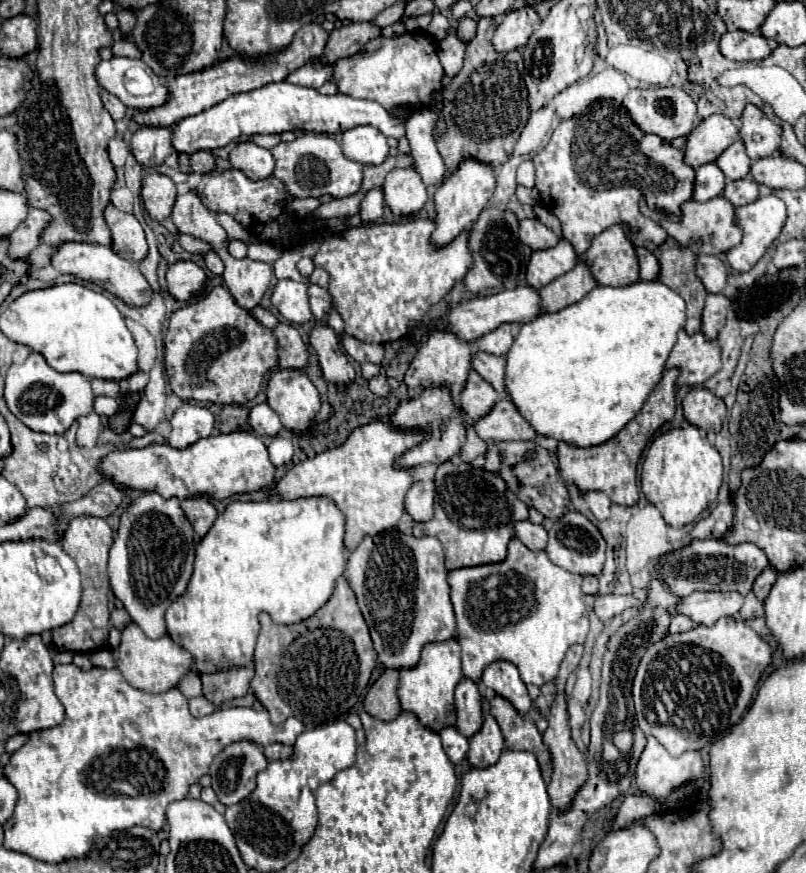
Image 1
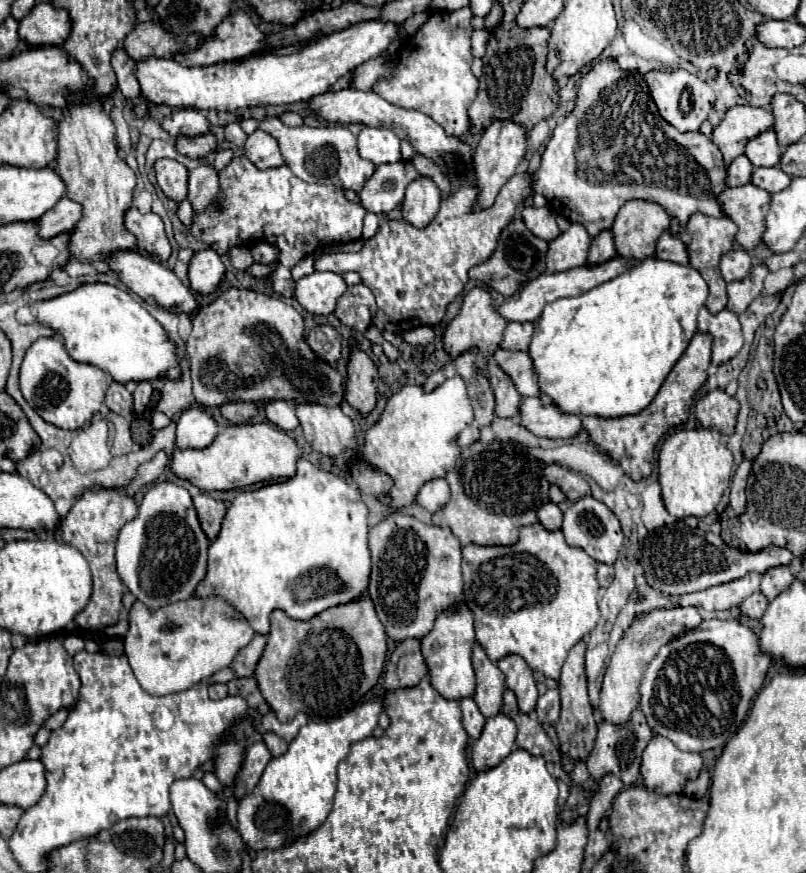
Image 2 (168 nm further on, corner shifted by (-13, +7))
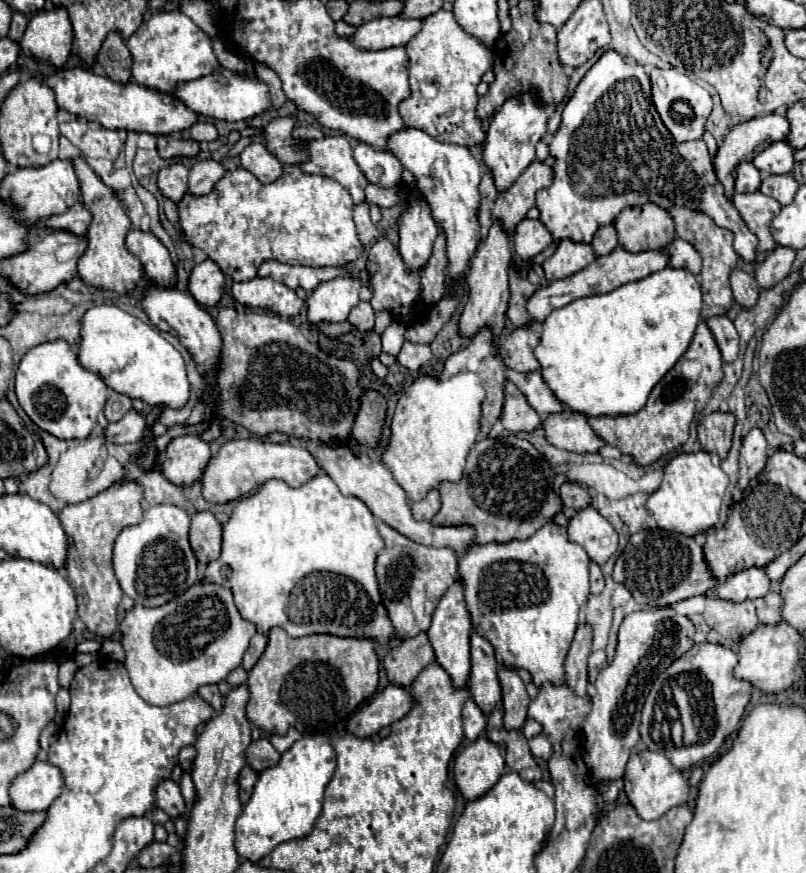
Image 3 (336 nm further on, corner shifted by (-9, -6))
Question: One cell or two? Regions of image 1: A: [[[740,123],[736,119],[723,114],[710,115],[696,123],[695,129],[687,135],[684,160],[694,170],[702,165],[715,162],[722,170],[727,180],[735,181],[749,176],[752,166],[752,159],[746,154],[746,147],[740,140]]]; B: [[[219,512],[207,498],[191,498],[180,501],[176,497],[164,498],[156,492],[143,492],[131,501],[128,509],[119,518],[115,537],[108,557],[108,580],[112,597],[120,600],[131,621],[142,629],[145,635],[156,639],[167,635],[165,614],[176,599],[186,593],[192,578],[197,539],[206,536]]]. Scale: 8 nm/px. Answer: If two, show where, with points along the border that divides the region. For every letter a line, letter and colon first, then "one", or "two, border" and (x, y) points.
A: two, border (739, 140), (734, 140), (715, 159), (715, 162)
B: two, border (180, 501), (179, 507), (190, 523), (196, 539)

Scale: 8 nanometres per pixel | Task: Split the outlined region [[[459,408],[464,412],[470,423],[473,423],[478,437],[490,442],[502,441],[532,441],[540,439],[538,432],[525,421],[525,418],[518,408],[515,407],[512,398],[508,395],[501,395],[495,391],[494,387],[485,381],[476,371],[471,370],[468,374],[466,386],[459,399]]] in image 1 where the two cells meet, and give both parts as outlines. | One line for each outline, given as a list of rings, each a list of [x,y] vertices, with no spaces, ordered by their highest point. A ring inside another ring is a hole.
[[[471,370],[458,404],[470,423],[475,423],[490,413],[501,396],[488,381],[485,381],[476,371]]]
[[[502,395],[490,413],[473,423],[473,426],[478,437],[490,442],[540,439],[538,432],[525,421],[508,395]]]

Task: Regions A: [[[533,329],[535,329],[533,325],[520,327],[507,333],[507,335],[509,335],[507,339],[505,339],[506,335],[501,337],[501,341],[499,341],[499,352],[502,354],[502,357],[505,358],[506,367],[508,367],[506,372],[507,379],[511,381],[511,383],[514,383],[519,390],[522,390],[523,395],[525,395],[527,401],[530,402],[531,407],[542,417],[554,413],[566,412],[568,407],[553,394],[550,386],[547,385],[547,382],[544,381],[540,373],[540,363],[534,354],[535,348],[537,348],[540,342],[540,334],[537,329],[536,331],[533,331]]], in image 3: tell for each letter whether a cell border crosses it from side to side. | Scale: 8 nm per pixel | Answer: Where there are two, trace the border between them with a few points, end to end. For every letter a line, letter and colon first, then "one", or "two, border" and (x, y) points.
A: two, border (508, 369), (512, 368), (519, 372), (539, 370)

